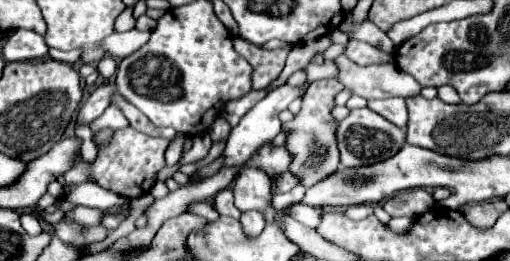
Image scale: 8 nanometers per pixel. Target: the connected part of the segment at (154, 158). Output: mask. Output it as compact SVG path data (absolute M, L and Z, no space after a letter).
M126 127L116 131L108 145L98 147L98 157L92 165L88 165L84 159L78 159L74 169L70 169L64 177L68 183L84 183L84 181L90 181L90 177L94 177L100 187L112 193L118 193L122 197L134 199L144 193L146 179L148 179L148 187L156 183L156 173L166 165L164 161L166 147L168 147L166 139L154 139L136 131L134 127Z

